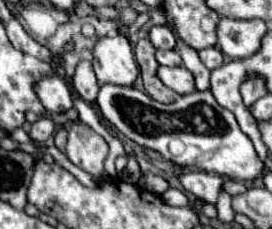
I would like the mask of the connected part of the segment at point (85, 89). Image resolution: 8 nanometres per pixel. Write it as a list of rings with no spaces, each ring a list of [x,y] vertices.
[[[81,61],[75,69],[75,75],[73,75],[73,87],[77,89],[77,93],[81,95],[83,101],[87,103],[93,103],[97,99],[97,93],[99,93],[99,83],[97,83],[97,77],[93,73],[93,67],[91,67],[91,61]]]

